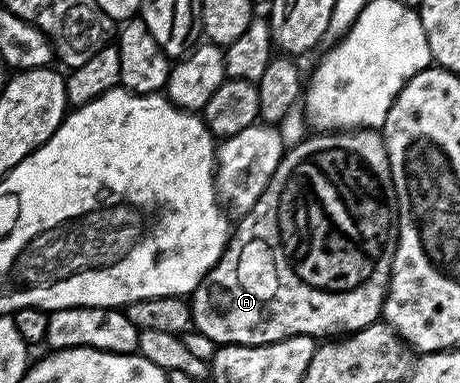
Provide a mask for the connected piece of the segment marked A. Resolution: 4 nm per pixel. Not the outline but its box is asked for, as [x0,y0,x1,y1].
[191,129,399,345]

